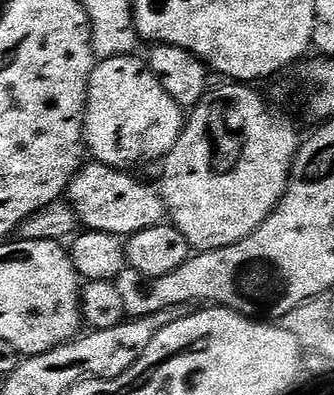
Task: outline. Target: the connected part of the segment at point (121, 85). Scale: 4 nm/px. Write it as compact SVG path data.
M138 54L117 56L112 59L100 59L95 64L95 72L91 75L91 84L87 94L87 113L83 119L83 138L90 158L96 163L104 163L120 169L135 169L138 163L151 163L166 159L177 145L185 122L184 108L180 107L165 89L161 89L161 81L153 73L150 62L146 58L138 59Z

